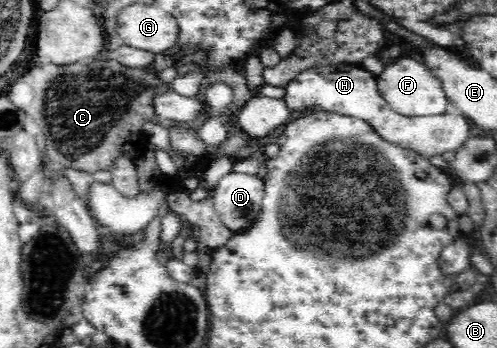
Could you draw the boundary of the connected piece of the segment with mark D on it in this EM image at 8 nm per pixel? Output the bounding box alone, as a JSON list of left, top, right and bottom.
[214,171,265,230]

